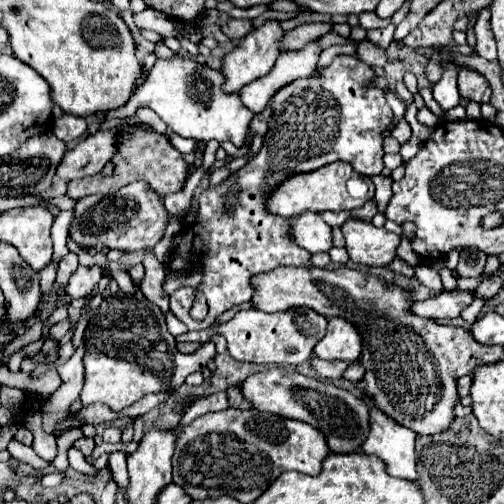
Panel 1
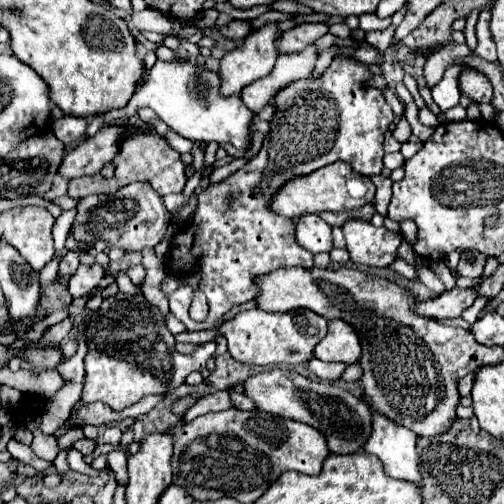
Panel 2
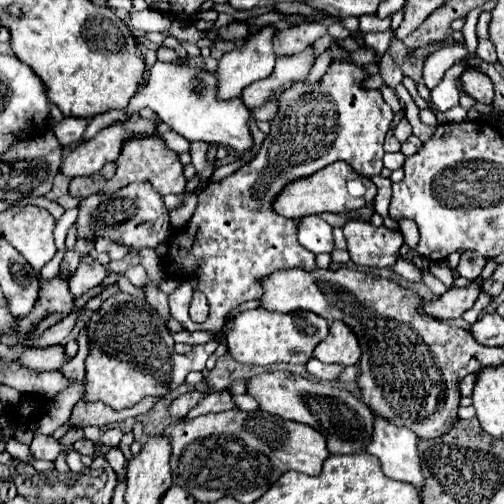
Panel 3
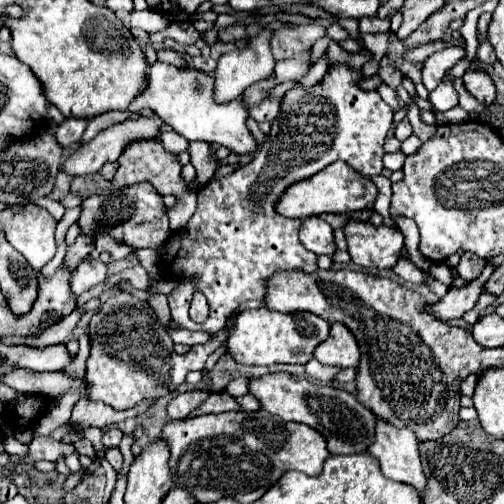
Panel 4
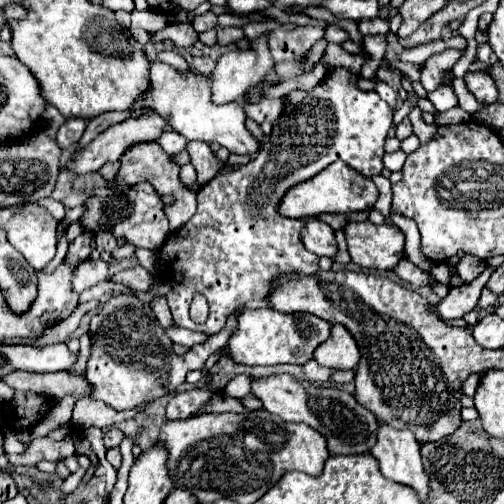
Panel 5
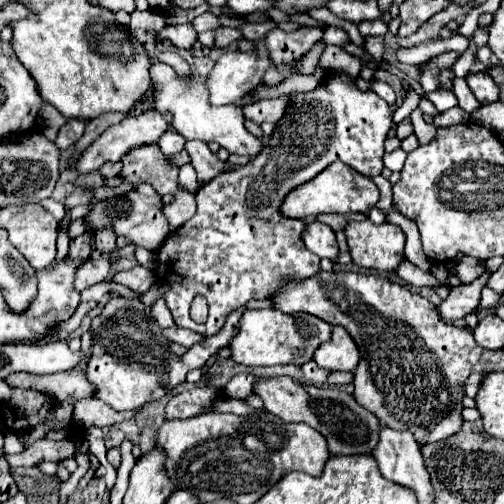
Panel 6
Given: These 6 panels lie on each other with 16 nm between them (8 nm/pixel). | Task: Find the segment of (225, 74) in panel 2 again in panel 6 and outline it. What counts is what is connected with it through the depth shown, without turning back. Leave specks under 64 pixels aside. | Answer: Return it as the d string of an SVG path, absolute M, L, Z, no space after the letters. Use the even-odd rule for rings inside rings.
M264 38L256 40L254 42L254 52L226 52L220 56L220 60L216 62L214 70L208 74L208 90L210 90L210 100L212 104L216 106L222 106L222 104L232 104L232 102L240 102L252 88L256 88L266 70L270 70L274 66L272 58L270 58L270 52L266 50L266 44L264 44Z

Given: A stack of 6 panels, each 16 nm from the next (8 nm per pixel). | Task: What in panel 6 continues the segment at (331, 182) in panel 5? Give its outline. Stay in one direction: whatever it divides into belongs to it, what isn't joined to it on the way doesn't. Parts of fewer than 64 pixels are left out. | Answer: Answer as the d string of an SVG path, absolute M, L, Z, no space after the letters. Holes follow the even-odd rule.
M334 162L328 168L324 168L316 178L312 178L310 182L300 184L298 188L290 190L280 206L280 212L288 218L316 218L318 214L348 214L348 212L370 212L376 202L378 202L378 188L376 184L366 178L360 176L356 170L348 168L344 162Z

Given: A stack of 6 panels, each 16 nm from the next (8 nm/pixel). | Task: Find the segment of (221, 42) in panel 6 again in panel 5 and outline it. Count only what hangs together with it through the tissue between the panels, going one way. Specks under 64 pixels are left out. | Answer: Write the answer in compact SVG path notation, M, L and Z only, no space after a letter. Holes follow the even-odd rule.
M218 28L218 44L230 44L244 38L242 28Z

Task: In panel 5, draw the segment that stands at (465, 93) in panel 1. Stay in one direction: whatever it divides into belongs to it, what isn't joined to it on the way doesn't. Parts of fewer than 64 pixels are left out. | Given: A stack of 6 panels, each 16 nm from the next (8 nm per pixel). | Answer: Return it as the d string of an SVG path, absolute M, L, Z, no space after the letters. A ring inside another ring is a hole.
M466 72L464 82L478 102L482 102L482 104L496 102L496 96L498 96L496 84L490 76L486 76L486 72Z

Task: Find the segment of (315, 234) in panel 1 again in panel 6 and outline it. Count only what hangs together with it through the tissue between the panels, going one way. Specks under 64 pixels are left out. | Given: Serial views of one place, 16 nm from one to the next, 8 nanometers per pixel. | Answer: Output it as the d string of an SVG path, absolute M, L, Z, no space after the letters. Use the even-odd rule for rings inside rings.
M318 220L306 222L306 228L302 232L302 240L304 240L304 246L310 252L314 252L316 256L330 258L332 262L336 262L338 244L336 244L334 230L328 224L322 224Z

